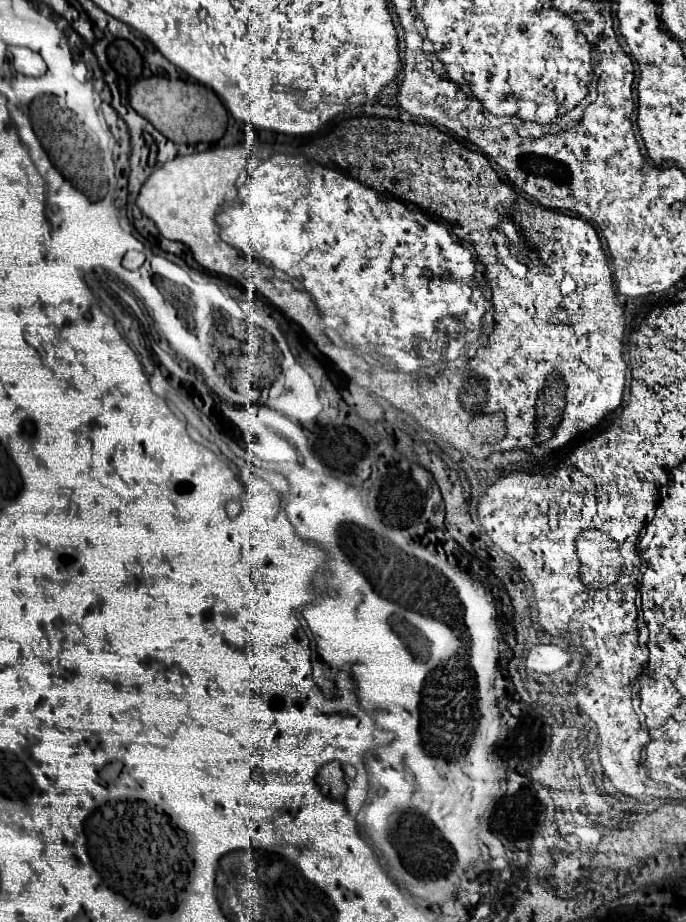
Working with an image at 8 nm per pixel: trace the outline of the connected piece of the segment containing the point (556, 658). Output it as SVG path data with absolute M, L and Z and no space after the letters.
M539 644L539 646L531 648L531 652L525 660L525 668L543 672L543 674L553 674L553 672L565 668L569 662L571 662L571 656L565 648L555 646L555 644Z

